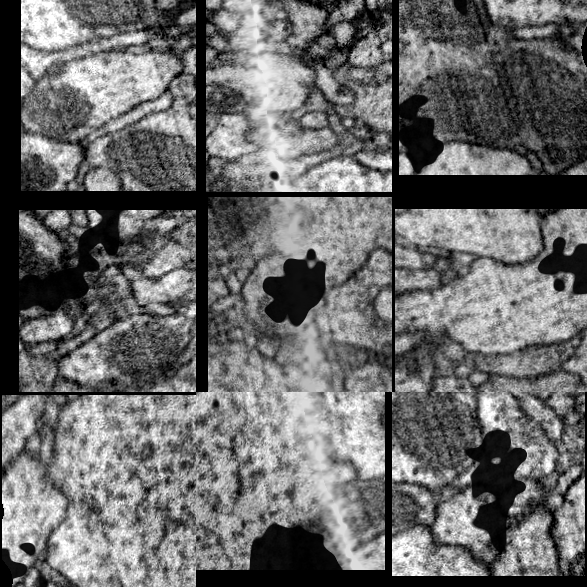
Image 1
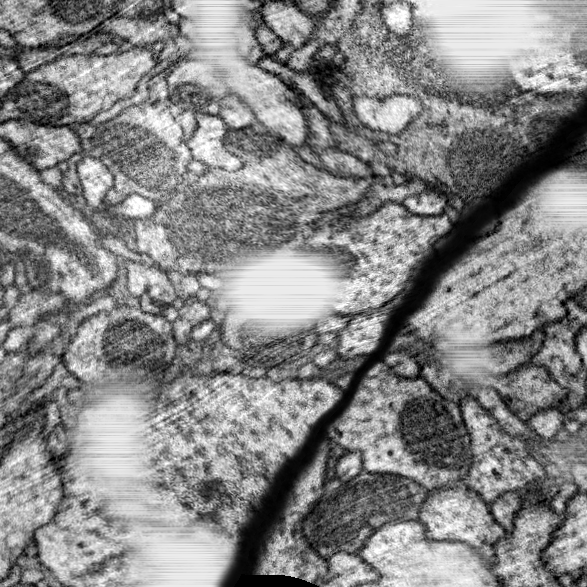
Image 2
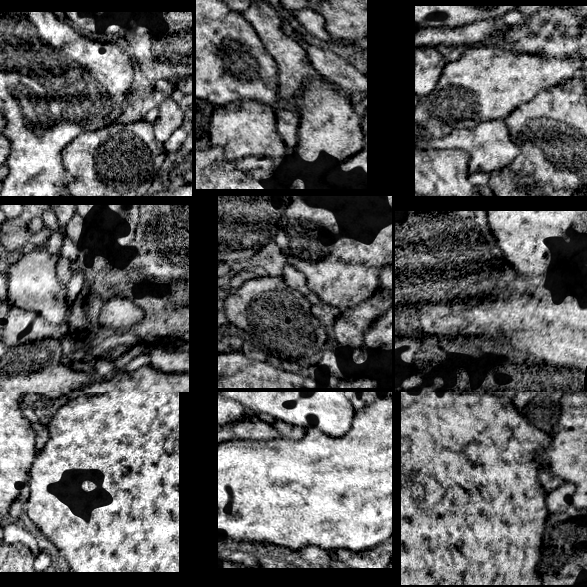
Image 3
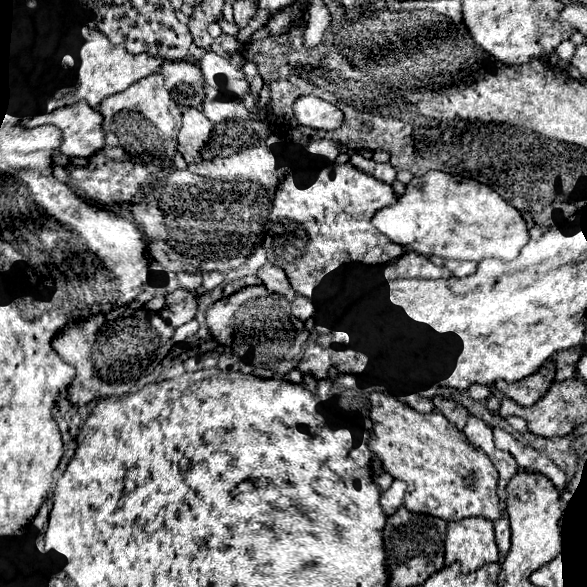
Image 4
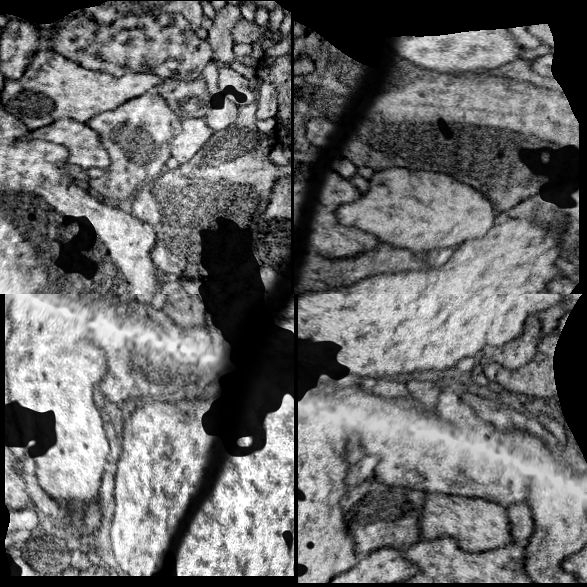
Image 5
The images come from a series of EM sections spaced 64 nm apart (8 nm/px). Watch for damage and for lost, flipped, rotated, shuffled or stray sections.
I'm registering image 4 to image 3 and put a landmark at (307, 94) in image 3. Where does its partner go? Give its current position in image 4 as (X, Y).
(518, 498)

